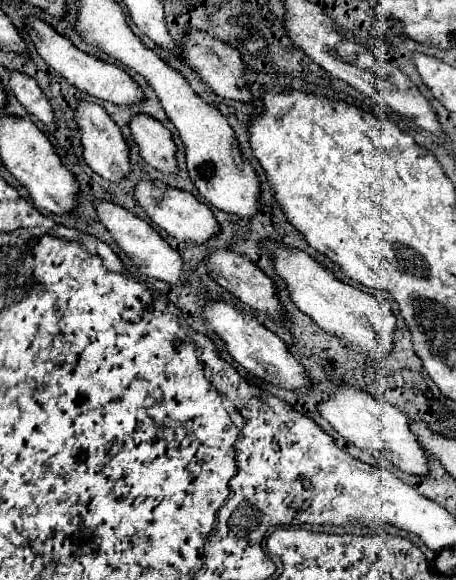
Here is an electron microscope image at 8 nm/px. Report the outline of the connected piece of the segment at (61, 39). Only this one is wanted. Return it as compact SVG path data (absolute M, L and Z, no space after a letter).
M29 16L27 18L27 32L29 32L29 38L31 42L35 44L39 56L47 62L47 66L51 66L57 74L61 74L63 78L67 78L73 86L77 86L79 90L95 96L95 98L101 98L101 100L109 100L117 106L133 106L137 104L143 94L139 90L139 86L131 80L131 76L117 68L115 64L109 64L105 60L99 60L95 56L89 56L85 52L81 52L79 48L73 46L73 42L61 34L57 34L47 22L43 22L41 18L37 16Z

